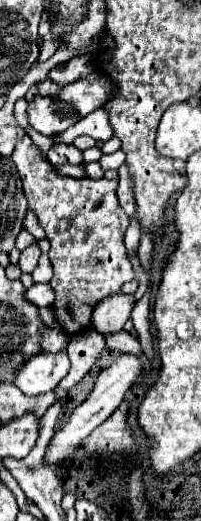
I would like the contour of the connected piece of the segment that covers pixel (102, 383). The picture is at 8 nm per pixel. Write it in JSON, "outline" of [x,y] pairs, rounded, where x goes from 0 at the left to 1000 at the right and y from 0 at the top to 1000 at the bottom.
{"outline":[[[602,679],[542,706],[522,706],[522,710],[493,718],[493,726],[483,726],[483,733],[473,733],[473,745],[453,749],[453,756],[433,760],[433,768],[403,772],[403,775],[363,787],[353,802],[343,802],[303,821],[284,821],[284,829],[274,829],[274,837],[254,841],[254,852],[244,852],[244,860],[234,860],[234,879],[224,879],[234,891],[274,894],[274,891],[294,891],[303,883],[353,879],[353,875],[373,871],[373,864],[403,856],[413,841],[433,841],[493,814],[512,814],[512,810],[582,787],[582,779],[622,768],[632,749],[662,741],[672,726],[682,726],[701,714],[711,714],[711,691],[701,691],[682,679]]]}

